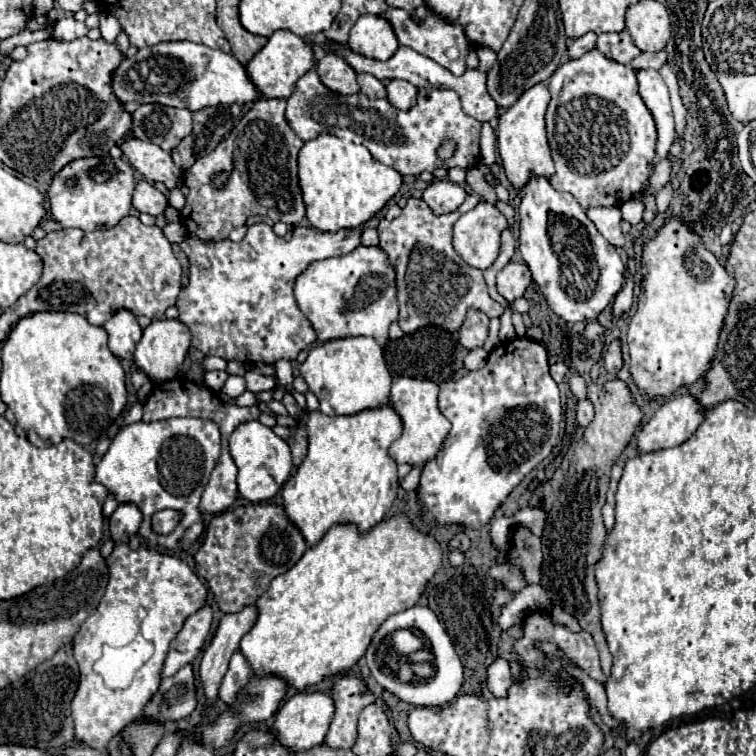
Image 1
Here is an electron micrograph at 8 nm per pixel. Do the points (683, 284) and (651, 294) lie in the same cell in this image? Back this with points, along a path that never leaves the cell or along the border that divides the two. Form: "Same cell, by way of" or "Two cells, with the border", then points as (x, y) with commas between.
Same cell, by way of (668, 299)

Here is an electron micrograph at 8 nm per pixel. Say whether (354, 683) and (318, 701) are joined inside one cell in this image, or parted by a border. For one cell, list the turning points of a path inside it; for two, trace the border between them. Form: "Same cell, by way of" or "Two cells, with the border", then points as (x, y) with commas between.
Two cells, with the border (324, 743), (336, 713), (334, 698), (332, 698), (328, 691)

